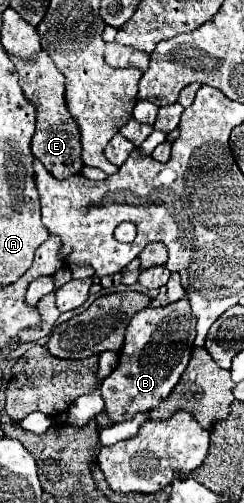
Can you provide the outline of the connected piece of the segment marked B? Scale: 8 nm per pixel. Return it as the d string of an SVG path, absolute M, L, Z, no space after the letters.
M187 299L169 303L165 307L147 307L135 313L127 325L117 367L101 383L101 395L109 419L113 423L121 423L133 419L137 413L159 407L179 383L179 377L183 375L193 351L193 339L195 317L191 315Z

